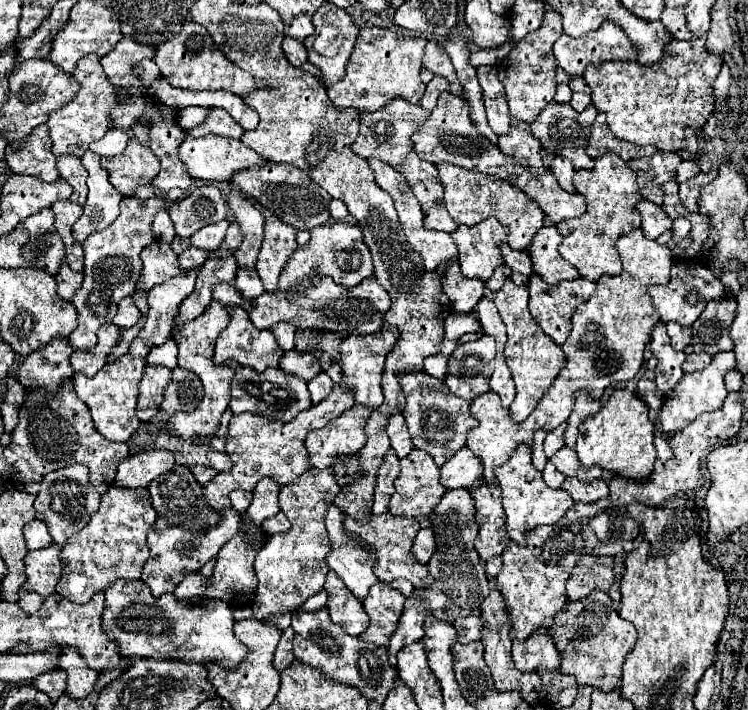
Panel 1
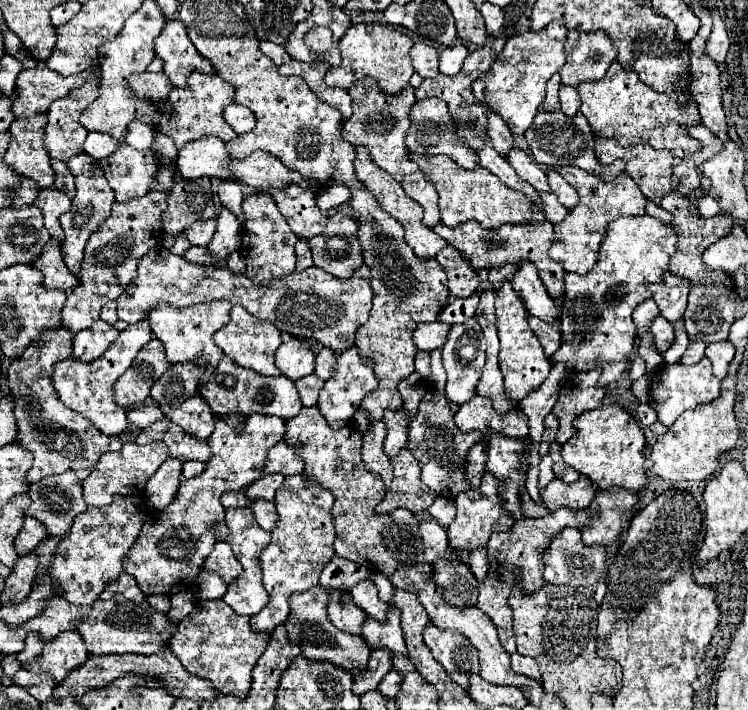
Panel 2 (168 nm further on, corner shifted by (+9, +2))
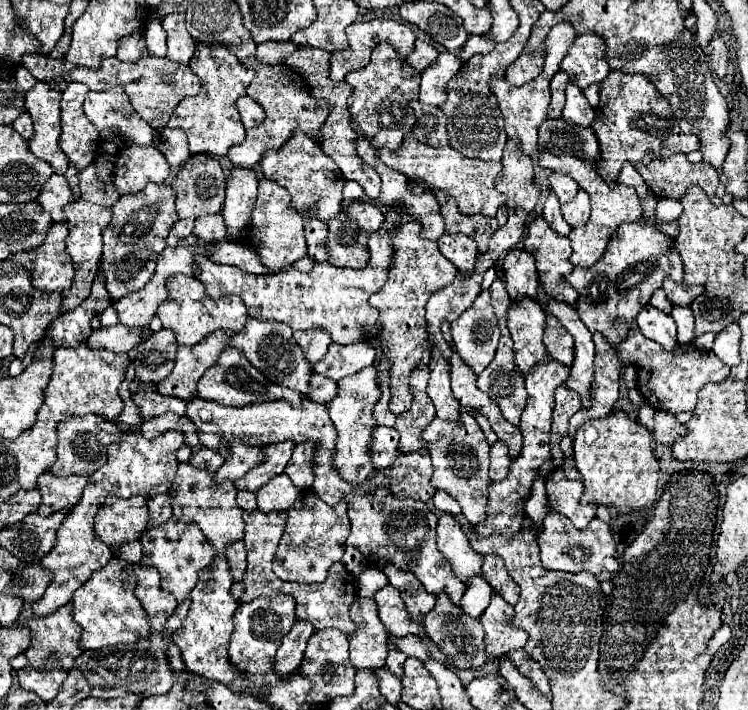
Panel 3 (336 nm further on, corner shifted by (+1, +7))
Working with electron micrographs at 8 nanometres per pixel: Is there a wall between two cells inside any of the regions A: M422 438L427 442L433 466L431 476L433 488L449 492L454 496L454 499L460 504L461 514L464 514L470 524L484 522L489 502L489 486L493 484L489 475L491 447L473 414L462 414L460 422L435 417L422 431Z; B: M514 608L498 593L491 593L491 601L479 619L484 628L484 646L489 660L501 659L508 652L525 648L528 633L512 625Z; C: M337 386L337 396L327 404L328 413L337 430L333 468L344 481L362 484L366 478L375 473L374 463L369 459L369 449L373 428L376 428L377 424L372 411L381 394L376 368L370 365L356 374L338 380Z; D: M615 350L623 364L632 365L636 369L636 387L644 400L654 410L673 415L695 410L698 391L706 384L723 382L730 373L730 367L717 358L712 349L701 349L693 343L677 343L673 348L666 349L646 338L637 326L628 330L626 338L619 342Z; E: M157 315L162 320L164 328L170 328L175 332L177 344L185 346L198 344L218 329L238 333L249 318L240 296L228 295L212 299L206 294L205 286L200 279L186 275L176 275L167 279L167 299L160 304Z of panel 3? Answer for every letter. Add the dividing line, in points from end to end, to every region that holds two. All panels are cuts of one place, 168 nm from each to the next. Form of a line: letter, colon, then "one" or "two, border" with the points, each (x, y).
A: one
B: one
C: one
D: one
E: one

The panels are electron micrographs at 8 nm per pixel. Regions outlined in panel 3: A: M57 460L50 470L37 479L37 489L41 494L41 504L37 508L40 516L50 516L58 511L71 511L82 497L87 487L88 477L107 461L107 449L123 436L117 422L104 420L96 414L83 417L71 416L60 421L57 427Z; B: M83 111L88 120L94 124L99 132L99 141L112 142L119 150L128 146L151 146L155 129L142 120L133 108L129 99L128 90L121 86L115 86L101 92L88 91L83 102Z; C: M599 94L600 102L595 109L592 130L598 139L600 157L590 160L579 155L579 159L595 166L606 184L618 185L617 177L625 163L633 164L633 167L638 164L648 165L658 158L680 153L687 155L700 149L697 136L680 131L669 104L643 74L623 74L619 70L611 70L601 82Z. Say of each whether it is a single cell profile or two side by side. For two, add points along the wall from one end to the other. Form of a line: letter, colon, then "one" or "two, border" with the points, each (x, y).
A: two, border (48, 471), (60, 476), (79, 474), (87, 477)
B: one
C: one

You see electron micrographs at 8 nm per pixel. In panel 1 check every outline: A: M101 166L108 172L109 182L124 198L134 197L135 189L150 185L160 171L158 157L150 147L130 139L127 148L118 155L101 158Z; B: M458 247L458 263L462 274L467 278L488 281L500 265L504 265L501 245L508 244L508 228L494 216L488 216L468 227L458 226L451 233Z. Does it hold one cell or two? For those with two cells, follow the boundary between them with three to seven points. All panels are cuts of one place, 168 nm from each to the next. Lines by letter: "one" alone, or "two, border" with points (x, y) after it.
A: one
B: one

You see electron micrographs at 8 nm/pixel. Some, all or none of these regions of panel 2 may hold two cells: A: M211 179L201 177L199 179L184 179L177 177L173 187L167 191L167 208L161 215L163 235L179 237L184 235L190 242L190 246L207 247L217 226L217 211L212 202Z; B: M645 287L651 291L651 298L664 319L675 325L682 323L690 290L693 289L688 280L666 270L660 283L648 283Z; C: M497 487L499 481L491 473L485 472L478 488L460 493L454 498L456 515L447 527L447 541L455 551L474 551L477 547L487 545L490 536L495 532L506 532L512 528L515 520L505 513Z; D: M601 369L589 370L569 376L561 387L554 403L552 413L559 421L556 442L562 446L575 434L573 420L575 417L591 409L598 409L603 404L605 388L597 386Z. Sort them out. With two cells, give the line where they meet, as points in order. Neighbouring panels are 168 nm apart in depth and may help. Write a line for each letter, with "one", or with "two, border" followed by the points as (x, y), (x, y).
A: two, border (215, 217), (195, 220), (181, 234)
B: one
C: one
D: one

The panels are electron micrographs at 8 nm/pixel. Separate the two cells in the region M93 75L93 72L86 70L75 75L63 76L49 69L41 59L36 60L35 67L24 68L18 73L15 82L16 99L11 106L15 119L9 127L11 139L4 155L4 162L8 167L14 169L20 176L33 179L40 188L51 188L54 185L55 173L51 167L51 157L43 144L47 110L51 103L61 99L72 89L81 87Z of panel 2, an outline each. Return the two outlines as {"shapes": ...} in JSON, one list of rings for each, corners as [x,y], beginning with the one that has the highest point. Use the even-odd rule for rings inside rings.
{"shapes":[[[[36,60],[33,68],[20,71],[15,82],[16,99],[11,111],[15,119],[47,114],[50,104],[64,97],[72,89],[81,87],[93,76],[86,70],[75,75],[63,76],[46,66],[45,61]]],[[[47,114],[14,119],[10,124],[11,136],[4,162],[20,176],[36,181],[40,188],[54,185],[55,173],[51,167],[51,157],[44,148],[44,129]]]]}

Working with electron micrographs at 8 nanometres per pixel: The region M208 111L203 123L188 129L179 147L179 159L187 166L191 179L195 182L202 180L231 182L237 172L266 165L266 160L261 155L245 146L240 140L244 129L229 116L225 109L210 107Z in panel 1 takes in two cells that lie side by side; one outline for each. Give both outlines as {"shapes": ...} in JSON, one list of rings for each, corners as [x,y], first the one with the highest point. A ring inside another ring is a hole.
{"shapes":[[[[210,107],[208,111],[203,123],[188,129],[187,133],[190,138],[198,139],[204,134],[226,137],[226,139],[240,139],[242,137],[244,129],[229,116],[225,109]]],[[[187,133],[179,147],[179,159],[187,166],[189,176],[195,182],[219,181],[231,182],[237,172],[266,165],[266,160],[245,146],[240,139],[226,139],[226,137],[204,134],[201,138],[190,138]]]]}

